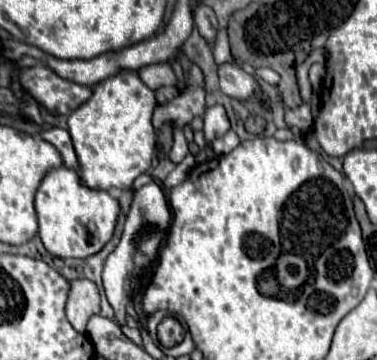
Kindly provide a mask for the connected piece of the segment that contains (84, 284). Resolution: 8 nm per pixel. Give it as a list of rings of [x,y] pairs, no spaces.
[[[73,280],[67,300],[67,319],[71,326],[85,334],[87,320],[99,314],[99,290],[91,280]]]

